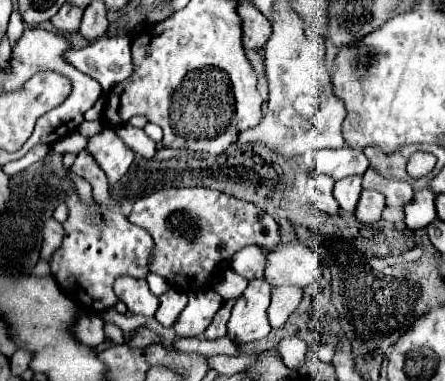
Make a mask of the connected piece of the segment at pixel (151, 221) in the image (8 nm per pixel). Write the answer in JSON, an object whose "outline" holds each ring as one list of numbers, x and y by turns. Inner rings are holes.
{"outline":[[162,188,154,194,148,194,148,196,142,196,140,200,136,200,128,220,132,224,144,228,154,240,150,272,164,276,166,282,170,282,172,286,176,286,184,292,192,292,192,290,210,286,212,284,210,278,212,278,214,270,218,272,218,266,226,258,230,258,230,254,234,254,238,248,244,248,248,244,276,248,280,244,278,224,274,222,274,218,270,218,264,210,260,210,252,202,238,200,234,196,228,196,224,192,210,190,210,188]]}

